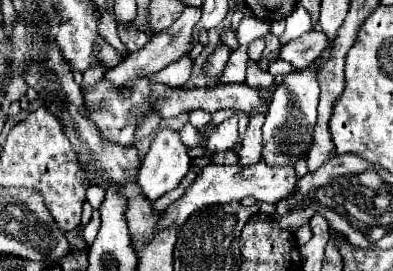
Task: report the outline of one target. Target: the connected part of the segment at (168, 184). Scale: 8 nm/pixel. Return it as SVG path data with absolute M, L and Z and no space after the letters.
M172 129L156 133L150 151L146 153L138 171L138 185L148 201L160 199L164 193L176 189L190 169L186 145Z

